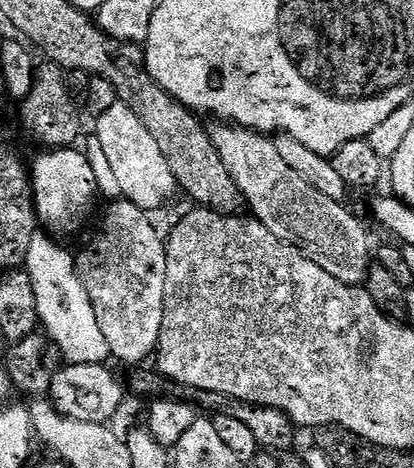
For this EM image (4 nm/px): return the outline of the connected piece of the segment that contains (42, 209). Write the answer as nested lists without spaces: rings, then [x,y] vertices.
[[[73,147],[60,148],[57,150],[43,151],[43,156],[38,156],[28,168],[30,178],[30,191],[34,202],[34,211],[37,212],[41,227],[47,233],[74,232],[86,220],[90,207],[94,204],[94,191],[98,188],[98,176],[94,173],[92,165],[86,161],[82,152],[74,152]]]

